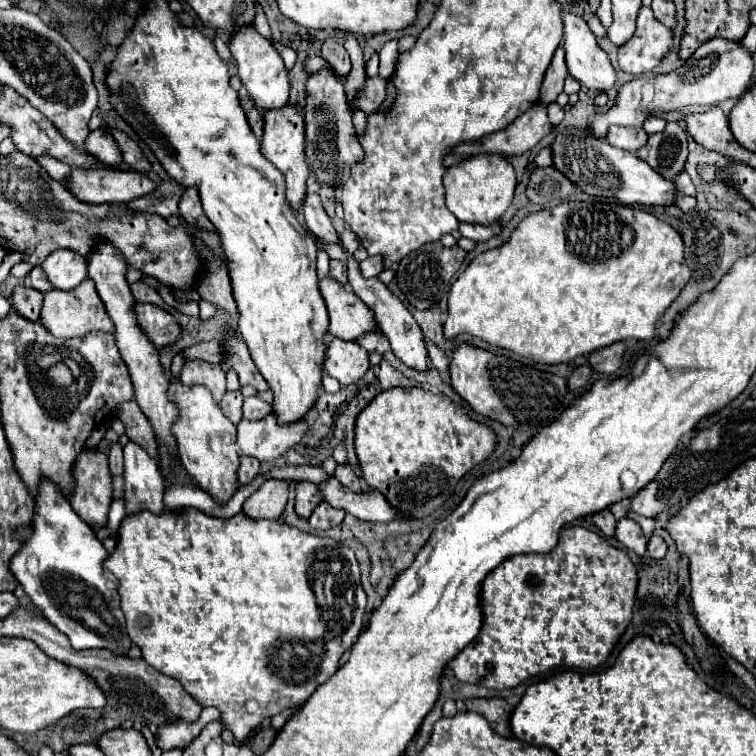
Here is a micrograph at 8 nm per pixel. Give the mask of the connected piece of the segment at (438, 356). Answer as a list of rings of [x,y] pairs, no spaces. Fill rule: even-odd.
[[[427,342],[427,352],[429,352],[429,358],[431,358],[431,364],[439,370],[439,372],[447,372],[449,368],[449,358],[445,356],[445,352],[435,346],[433,342]]]

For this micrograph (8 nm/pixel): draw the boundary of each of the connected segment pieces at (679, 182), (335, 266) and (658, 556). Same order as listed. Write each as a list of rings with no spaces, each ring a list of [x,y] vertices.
[[[681,172],[679,178],[673,180],[673,184],[675,184],[675,188],[679,188],[679,192],[683,192],[683,194],[689,194],[689,196],[695,194],[695,186],[693,186],[691,178],[689,178],[685,172]]]
[[[331,260],[331,272],[329,272],[337,282],[341,284],[347,284],[347,268],[345,268],[345,262],[341,260]]]
[[[651,536],[649,538],[649,546],[647,546],[647,554],[651,560],[663,560],[665,558],[665,552],[667,552],[667,544],[663,542],[663,538],[659,536]]]

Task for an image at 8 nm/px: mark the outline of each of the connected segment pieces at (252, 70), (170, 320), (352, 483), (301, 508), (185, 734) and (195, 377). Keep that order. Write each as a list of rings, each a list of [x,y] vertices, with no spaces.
[[[241,26],[239,30],[235,30],[235,34],[231,34],[229,50],[239,64],[239,78],[247,88],[249,96],[253,98],[255,106],[259,106],[261,110],[269,110],[269,108],[285,106],[289,102],[287,70],[283,66],[281,56],[265,36],[261,36],[253,26]]]
[[[135,304],[133,310],[137,316],[137,324],[141,326],[141,330],[147,334],[147,338],[157,348],[173,344],[179,338],[181,328],[177,320],[171,314],[167,314],[165,310],[153,304]]]
[[[349,462],[345,464],[339,464],[335,474],[333,474],[337,480],[341,480],[349,490],[355,490],[355,492],[361,492],[361,486],[359,486],[359,476],[355,474],[353,466]]]
[[[297,482],[297,488],[295,488],[295,510],[299,516],[303,518],[309,518],[313,508],[321,502],[321,492],[319,492],[319,486],[313,484],[313,482]]]
[[[201,718],[197,722],[193,722],[191,726],[187,726],[185,722],[175,722],[175,726],[163,726],[163,730],[157,732],[157,746],[161,750],[169,750],[169,748],[187,748],[191,744],[193,738],[199,736],[199,732],[203,730],[207,722],[203,722]]]
[[[187,360],[181,370],[181,380],[185,384],[209,386],[215,402],[221,402],[225,394],[225,370],[219,364],[209,364],[205,360]]]

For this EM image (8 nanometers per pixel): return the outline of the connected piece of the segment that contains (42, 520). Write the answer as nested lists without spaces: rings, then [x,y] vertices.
[[[43,478],[37,486],[31,534],[11,558],[9,568],[43,618],[61,630],[73,648],[107,648],[127,654],[131,640],[119,608],[119,582],[101,566],[107,554],[93,528],[71,508],[59,486]]]

